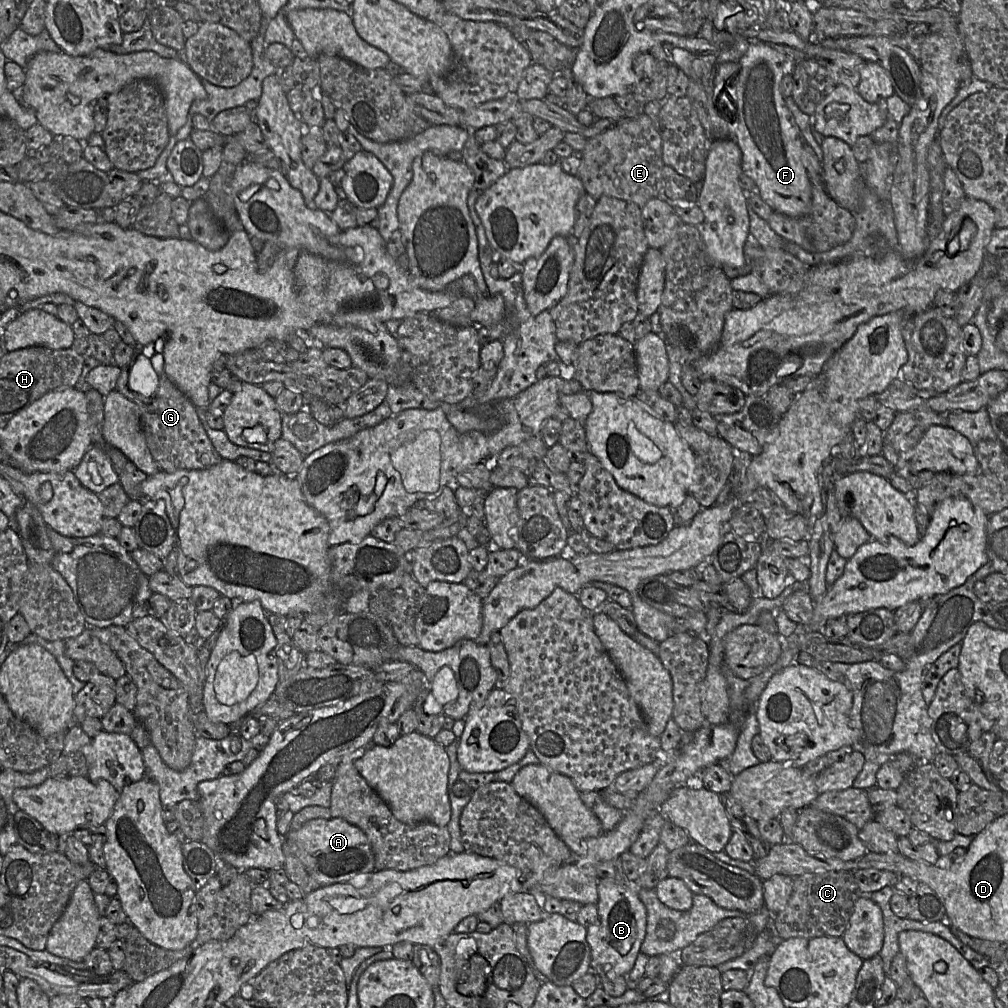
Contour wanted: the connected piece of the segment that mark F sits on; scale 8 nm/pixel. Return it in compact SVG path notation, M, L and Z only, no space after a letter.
M751 44L738 61L717 64L713 78L714 92L719 94L719 90L725 86L724 93L727 92L736 102L737 122L731 139L736 141L742 152L742 173L755 182L759 195L775 212L789 217L801 217L810 211L812 191L808 169L810 155L814 154L786 107L781 93L782 78L788 70L792 72L795 63L768 45Z

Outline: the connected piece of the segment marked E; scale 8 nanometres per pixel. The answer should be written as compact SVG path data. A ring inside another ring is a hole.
M638 114L625 121L614 123L605 132L587 140L580 154L578 178L587 194L595 200L610 196L632 202L642 208L650 199L663 194L662 140L657 127L646 114Z

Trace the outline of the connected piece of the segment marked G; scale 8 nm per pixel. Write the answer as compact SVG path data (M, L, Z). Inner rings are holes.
M137 352L132 364L121 368L116 389L138 405L147 446L160 470L201 470L223 460L204 430L196 407L165 374L161 354L149 358Z

